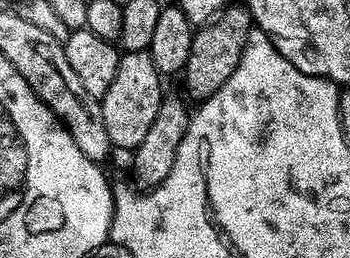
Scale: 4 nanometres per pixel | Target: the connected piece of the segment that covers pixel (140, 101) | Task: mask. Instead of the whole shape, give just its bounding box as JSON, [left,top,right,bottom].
[101,51,165,152]

